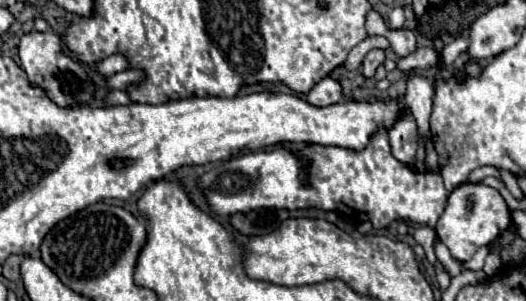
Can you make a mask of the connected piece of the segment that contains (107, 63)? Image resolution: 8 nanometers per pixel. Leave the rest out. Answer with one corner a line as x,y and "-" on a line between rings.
113,54
113,56
109,56
109,58
105,58
103,62
99,62
99,72
101,74
105,74
105,76
113,76
113,74
117,74
117,72
121,72
121,70
125,70
127,66
131,66
131,62
127,60
127,56
125,54

